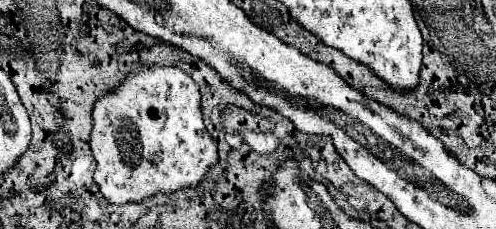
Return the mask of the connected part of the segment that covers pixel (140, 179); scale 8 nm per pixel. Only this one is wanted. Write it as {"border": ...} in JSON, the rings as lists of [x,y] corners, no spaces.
{"border":[[[134,64],[132,72],[122,80],[120,86],[110,88],[102,98],[96,100],[92,110],[92,134],[90,148],[96,160],[94,182],[98,184],[104,198],[112,204],[140,202],[156,192],[174,192],[186,186],[198,186],[206,176],[208,168],[218,162],[218,150],[210,134],[206,132],[200,112],[200,92],[196,82],[180,68],[170,66],[140,66]]]}

